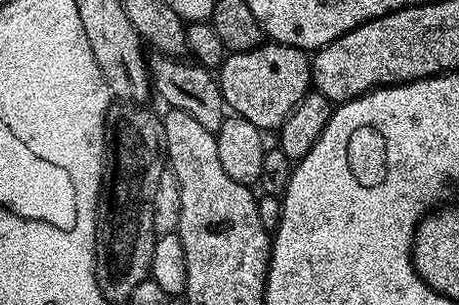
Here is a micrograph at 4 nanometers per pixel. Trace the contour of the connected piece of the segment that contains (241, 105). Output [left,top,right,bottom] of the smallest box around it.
[217,43,312,131]

